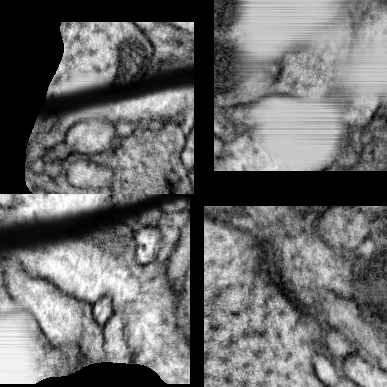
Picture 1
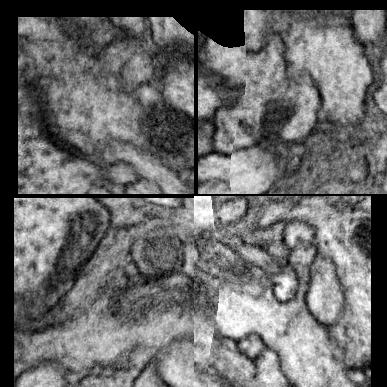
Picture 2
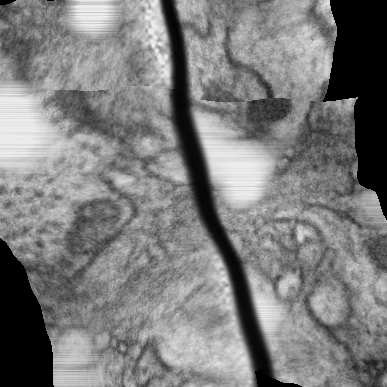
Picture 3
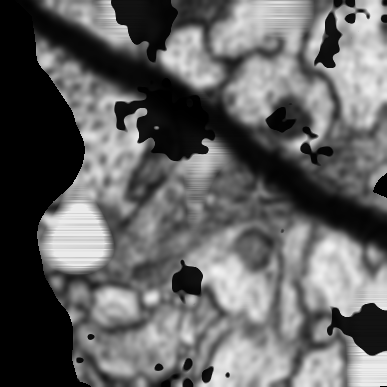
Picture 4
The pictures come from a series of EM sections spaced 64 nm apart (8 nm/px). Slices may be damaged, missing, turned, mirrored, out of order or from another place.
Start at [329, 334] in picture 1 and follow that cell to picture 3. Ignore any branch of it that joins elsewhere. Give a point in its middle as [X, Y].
[146, 142]

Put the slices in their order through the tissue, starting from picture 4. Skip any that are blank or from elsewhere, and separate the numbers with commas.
4, 3, 2, 1

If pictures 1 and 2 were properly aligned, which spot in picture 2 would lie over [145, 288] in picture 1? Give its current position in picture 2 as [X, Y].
[294, 322]

